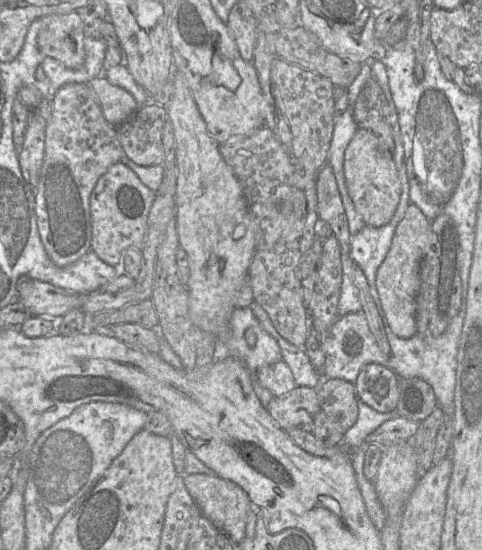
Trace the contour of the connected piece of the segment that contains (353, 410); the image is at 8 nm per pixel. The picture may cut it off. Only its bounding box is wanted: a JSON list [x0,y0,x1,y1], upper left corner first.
[317,378,358,434]

